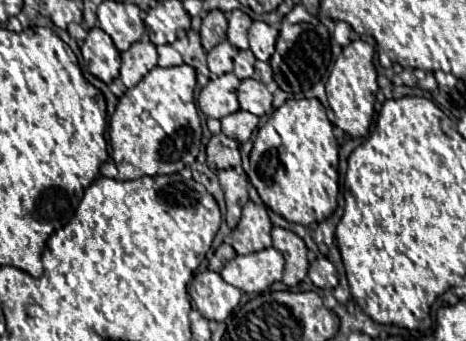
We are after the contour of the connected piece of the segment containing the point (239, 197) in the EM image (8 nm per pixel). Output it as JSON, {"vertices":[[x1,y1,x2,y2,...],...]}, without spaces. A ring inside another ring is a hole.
{"vertices":[[234,168,230,170,218,170,220,186,226,196,226,222,230,228,234,228,240,220,240,210,244,200,248,200,248,180,245,175,240,175]]}

